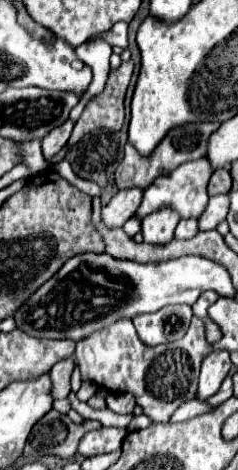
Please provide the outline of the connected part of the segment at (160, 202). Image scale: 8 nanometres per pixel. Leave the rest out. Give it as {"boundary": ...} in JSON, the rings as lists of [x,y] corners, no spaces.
{"boundary":[[[199,159],[199,161],[189,161],[189,163],[183,163],[181,167],[177,167],[175,171],[171,171],[169,175],[161,175],[161,179],[155,179],[151,183],[151,187],[147,187],[143,191],[143,201],[137,209],[137,219],[143,219],[147,217],[149,213],[155,213],[157,209],[163,209],[163,207],[169,207],[173,211],[177,211],[183,219],[189,219],[189,217],[199,217],[207,205],[207,183],[209,183],[209,177],[211,177],[211,167],[207,163],[207,159]]]}

